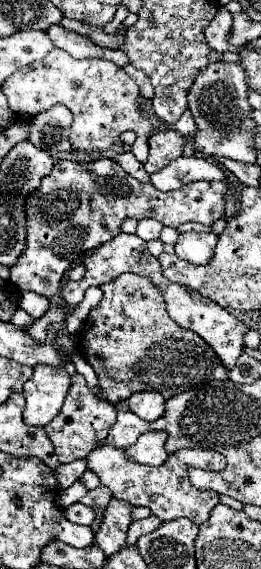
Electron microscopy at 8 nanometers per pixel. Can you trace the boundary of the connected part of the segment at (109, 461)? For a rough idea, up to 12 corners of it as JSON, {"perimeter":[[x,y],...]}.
{"perimeter":[[100,446],[88,468],[112,495],[160,520],[210,518],[218,494],[198,490],[188,466],[222,470],[212,450],[180,450],[140,466]]}

